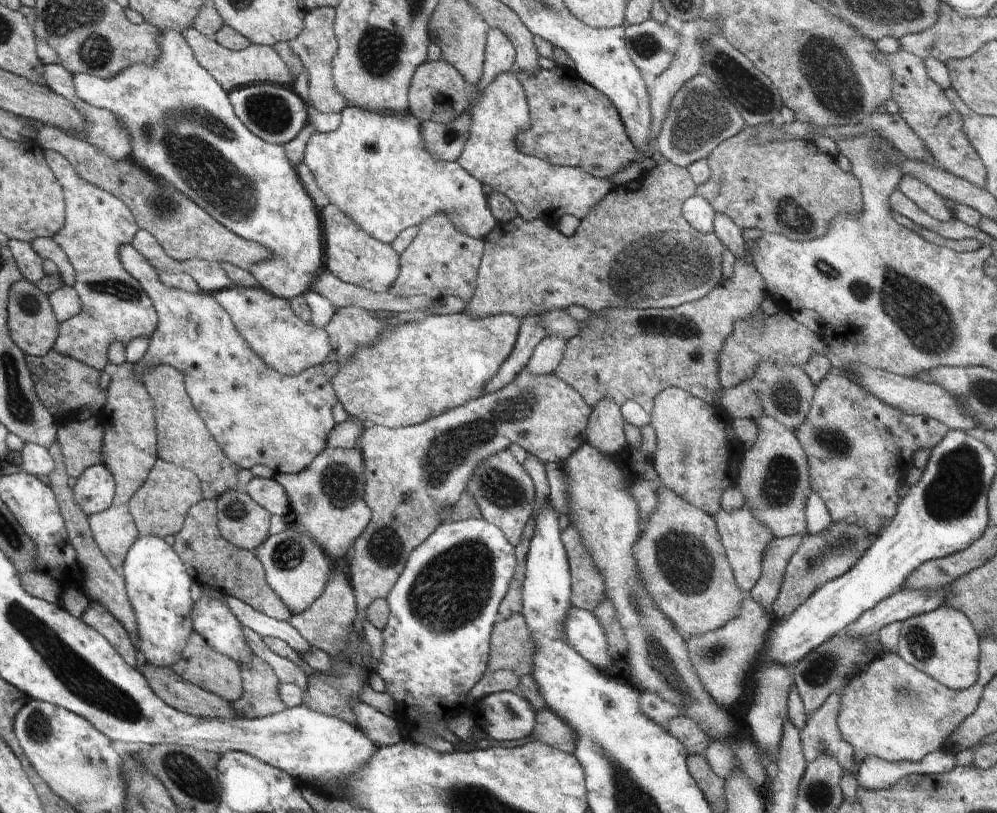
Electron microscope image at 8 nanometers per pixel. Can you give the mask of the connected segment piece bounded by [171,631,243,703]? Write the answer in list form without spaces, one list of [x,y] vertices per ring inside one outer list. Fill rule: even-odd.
[[[193,631],[188,637],[180,658],[176,661],[176,664],[171,666],[171,669],[184,680],[215,694],[217,697],[229,703],[237,701],[243,694],[243,682],[239,664],[231,658],[220,654],[212,647],[209,647],[204,638],[196,631]]]

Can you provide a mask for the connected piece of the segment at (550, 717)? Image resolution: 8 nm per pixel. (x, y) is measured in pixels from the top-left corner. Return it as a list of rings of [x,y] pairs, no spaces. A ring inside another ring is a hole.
[[[548,707],[536,712],[532,734],[536,741],[548,743],[558,750],[572,753],[577,749],[577,734],[572,726],[567,725],[559,714],[553,713]]]

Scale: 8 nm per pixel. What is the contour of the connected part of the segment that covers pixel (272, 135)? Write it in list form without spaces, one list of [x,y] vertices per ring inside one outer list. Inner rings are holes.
[[[272,83],[248,84],[229,92],[236,116],[242,124],[267,143],[283,145],[296,138],[307,123],[306,103],[298,96],[292,86],[275,85]]]

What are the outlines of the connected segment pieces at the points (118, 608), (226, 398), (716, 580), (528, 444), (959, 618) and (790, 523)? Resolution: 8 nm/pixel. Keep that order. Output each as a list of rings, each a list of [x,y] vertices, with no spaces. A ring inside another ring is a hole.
[[[56,440],[51,442],[51,445],[47,449],[55,466],[53,471],[49,474],[49,487],[54,491],[56,500],[59,502],[59,511],[62,513],[64,522],[66,523],[66,530],[70,542],[75,548],[76,558],[84,570],[86,582],[84,582],[83,590],[85,591],[85,595],[90,602],[100,603],[117,621],[120,621],[120,624],[127,630],[131,641],[137,646],[139,636],[136,628],[136,619],[125,589],[124,579],[108,562],[104,554],[102,554],[100,547],[96,544],[94,538],[92,538],[88,517],[83,513],[83,510],[80,510],[80,507],[74,500],[71,488],[68,487],[67,480],[69,476],[65,469],[61,444]]]
[[[131,244],[119,246],[119,257],[124,270],[133,276],[144,289],[144,292],[150,297],[153,307],[157,312],[157,327],[151,334],[149,344],[149,352],[134,365],[134,376],[143,382],[143,374],[151,369],[154,365],[164,364],[172,365],[176,370],[180,370],[183,374],[183,380],[186,385],[187,393],[191,398],[194,408],[208,427],[210,434],[220,446],[221,451],[226,453],[229,461],[238,465],[240,469],[252,468],[255,464],[264,464],[268,468],[273,468],[276,473],[299,473],[302,469],[310,466],[310,463],[320,454],[326,447],[325,440],[327,434],[337,425],[333,417],[333,408],[339,403],[337,394],[334,392],[332,383],[323,375],[321,365],[307,368],[296,376],[286,376],[272,370],[251,348],[250,345],[237,332],[231,316],[212,298],[211,293],[200,291],[199,293],[187,293],[182,289],[168,289],[167,286],[159,279],[157,270],[150,264]]]
[[[660,486],[658,494],[659,505],[649,516],[644,532],[633,546],[639,576],[656,606],[674,622],[686,638],[715,631],[739,615],[741,602],[748,593],[736,582],[716,521],[703,510],[674,494],[668,487]]]
[[[522,369],[516,378],[512,379],[510,384],[499,388],[497,391],[491,393],[484,393],[477,399],[472,399],[468,401],[463,407],[458,407],[448,412],[442,413],[437,417],[428,419],[426,422],[410,425],[407,427],[398,427],[391,429],[388,427],[381,427],[380,425],[368,425],[360,440],[360,450],[363,454],[364,459],[364,476],[365,476],[365,493],[364,500],[371,510],[370,522],[363,528],[362,534],[358,535],[351,542],[351,548],[354,549],[354,557],[350,560],[350,572],[349,579],[351,580],[351,585],[355,594],[356,601],[356,614],[357,618],[353,622],[352,626],[354,630],[359,632],[361,637],[364,637],[363,632],[363,622],[366,619],[367,606],[374,599],[385,599],[388,593],[392,590],[394,583],[398,580],[400,573],[404,570],[406,566],[409,554],[417,547],[420,546],[435,530],[442,524],[439,513],[443,512],[443,509],[450,509],[460,495],[465,491],[467,487],[467,482],[470,480],[472,473],[474,472],[476,465],[479,465],[480,461],[487,459],[494,453],[499,453],[504,449],[508,449],[511,444],[516,443],[520,445],[528,454],[534,455],[537,459],[543,463],[564,463],[565,460],[574,452],[580,445],[587,442],[586,431],[588,428],[589,418],[592,412],[592,408],[586,404],[586,401],[574,390],[572,387],[568,386],[563,380],[560,380],[554,373],[537,375],[536,373]]]
[[[948,605],[901,621],[897,654],[948,688],[964,690],[977,681],[980,653],[979,636],[970,619]]]
[[[762,416],[755,423],[757,437],[741,456],[737,487],[754,518],[770,529],[775,537],[806,534],[806,503],[813,491],[806,453],[793,431],[775,418]]]

